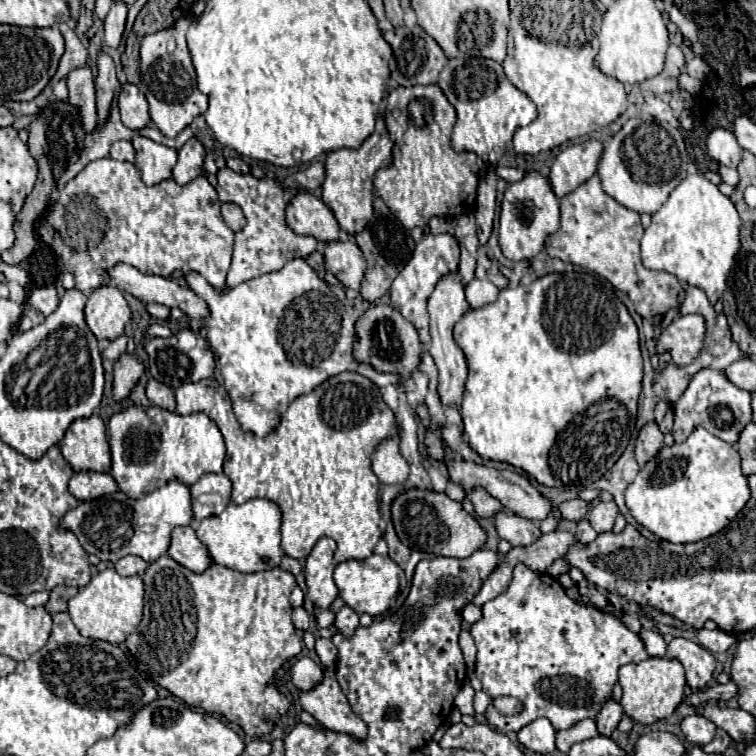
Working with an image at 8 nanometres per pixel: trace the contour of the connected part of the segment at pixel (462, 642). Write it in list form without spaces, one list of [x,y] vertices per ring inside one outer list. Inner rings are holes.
[[[461,631],[459,634],[459,646],[461,646],[461,650],[463,650],[463,656],[465,656],[467,668],[473,670],[473,666],[475,666],[475,652],[477,652],[477,650],[475,650],[475,644],[473,644],[473,640],[471,640],[469,631]]]

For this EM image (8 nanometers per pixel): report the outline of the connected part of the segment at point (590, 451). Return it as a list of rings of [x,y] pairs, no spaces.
[[[571,272],[571,274],[547,274],[537,278],[529,286],[503,288],[499,298],[487,306],[477,310],[469,310],[453,328],[453,338],[457,346],[463,350],[467,358],[469,376],[465,382],[463,402],[461,402],[461,418],[463,418],[463,442],[471,446],[483,460],[507,462],[515,468],[521,468],[531,478],[535,478],[543,486],[555,488],[583,488],[587,484],[597,482],[623,454],[631,432],[635,428],[637,416],[637,396],[641,392],[643,378],[643,360],[639,350],[639,334],[633,318],[629,316],[625,304],[615,296],[615,290],[605,280],[587,274],[587,272]]]

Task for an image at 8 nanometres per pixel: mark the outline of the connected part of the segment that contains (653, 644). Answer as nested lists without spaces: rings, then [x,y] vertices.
[[[641,630],[639,632],[639,636],[641,636],[641,640],[643,640],[643,644],[645,644],[645,648],[647,648],[647,652],[649,652],[649,656],[657,656],[657,658],[663,658],[665,656],[665,650],[667,650],[667,644],[665,644],[665,640],[663,640],[663,636],[659,634],[659,632],[655,632],[655,630]]]

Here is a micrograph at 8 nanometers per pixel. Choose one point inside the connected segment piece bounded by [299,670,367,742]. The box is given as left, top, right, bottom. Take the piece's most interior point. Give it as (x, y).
(326, 703)

